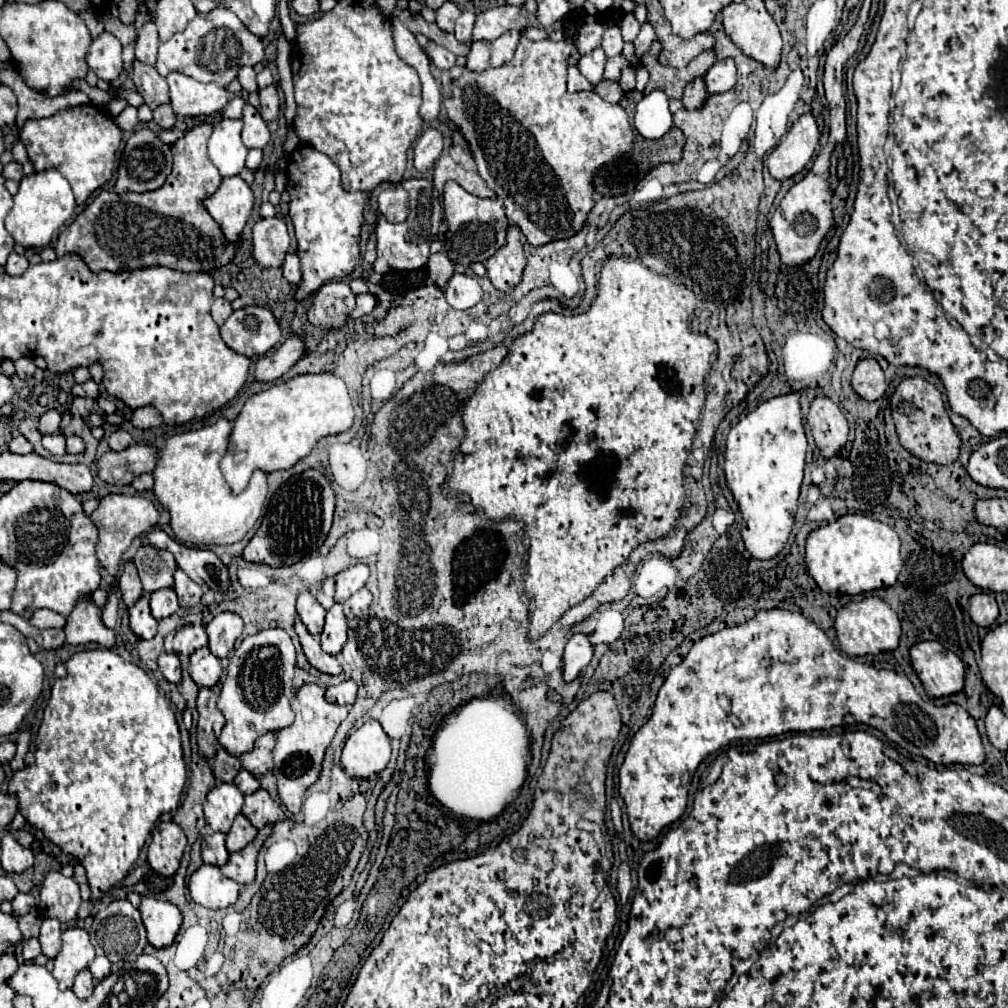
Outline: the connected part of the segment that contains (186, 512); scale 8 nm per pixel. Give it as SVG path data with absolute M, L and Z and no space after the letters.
M220 418L216 424L200 430L174 434L166 440L164 448L156 452L156 468L152 472L152 492L158 504L170 514L170 528L178 540L192 546L216 546L234 544L246 536L262 514L264 498L268 492L266 474L256 470L250 478L248 488L232 496L228 484L220 472L220 458L228 448L232 424Z

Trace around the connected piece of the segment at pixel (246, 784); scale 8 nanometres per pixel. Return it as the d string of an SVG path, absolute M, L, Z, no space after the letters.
M240 770L238 772L238 776L234 778L234 784L240 788L240 792L242 794L252 794L252 792L256 792L258 788L260 788L260 780L256 778L256 776L252 776L248 770Z

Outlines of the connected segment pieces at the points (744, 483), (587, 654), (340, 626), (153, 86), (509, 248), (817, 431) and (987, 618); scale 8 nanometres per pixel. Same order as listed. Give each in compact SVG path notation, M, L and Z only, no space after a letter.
M798 392L762 402L756 410L742 416L728 434L724 474L742 512L746 550L758 560L774 558L790 536L798 508L806 446Z
M574 634L566 648L564 648L564 666L562 666L562 678L564 682L572 682L592 660L592 652L594 652L594 646L590 644L588 636L584 634Z
M334 604L326 614L326 626L322 632L322 650L336 656L346 644L346 616L342 612L342 604Z
M134 60L134 72L132 72L132 80L136 90L140 92L140 96L144 98L144 102L154 110L160 104L170 102L168 98L168 84L166 80L156 72L154 66L150 64L142 64L138 60Z
M510 226L506 240L508 242L486 262L486 276L490 278L492 286L502 292L512 290L522 280L522 272L526 266L524 236L520 228Z
M816 398L808 412L808 424L816 448L824 458L832 458L840 452L848 438L848 420L830 398Z
M978 592L968 600L968 614L974 624L988 628L998 618L998 604L992 592Z

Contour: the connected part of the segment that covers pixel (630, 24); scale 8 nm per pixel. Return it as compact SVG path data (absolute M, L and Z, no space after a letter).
M626 14L626 16L624 16L624 20L622 20L622 24L620 24L620 30L622 30L624 42L632 42L632 40L638 36L640 24L638 24L638 20L634 18L634 14Z

